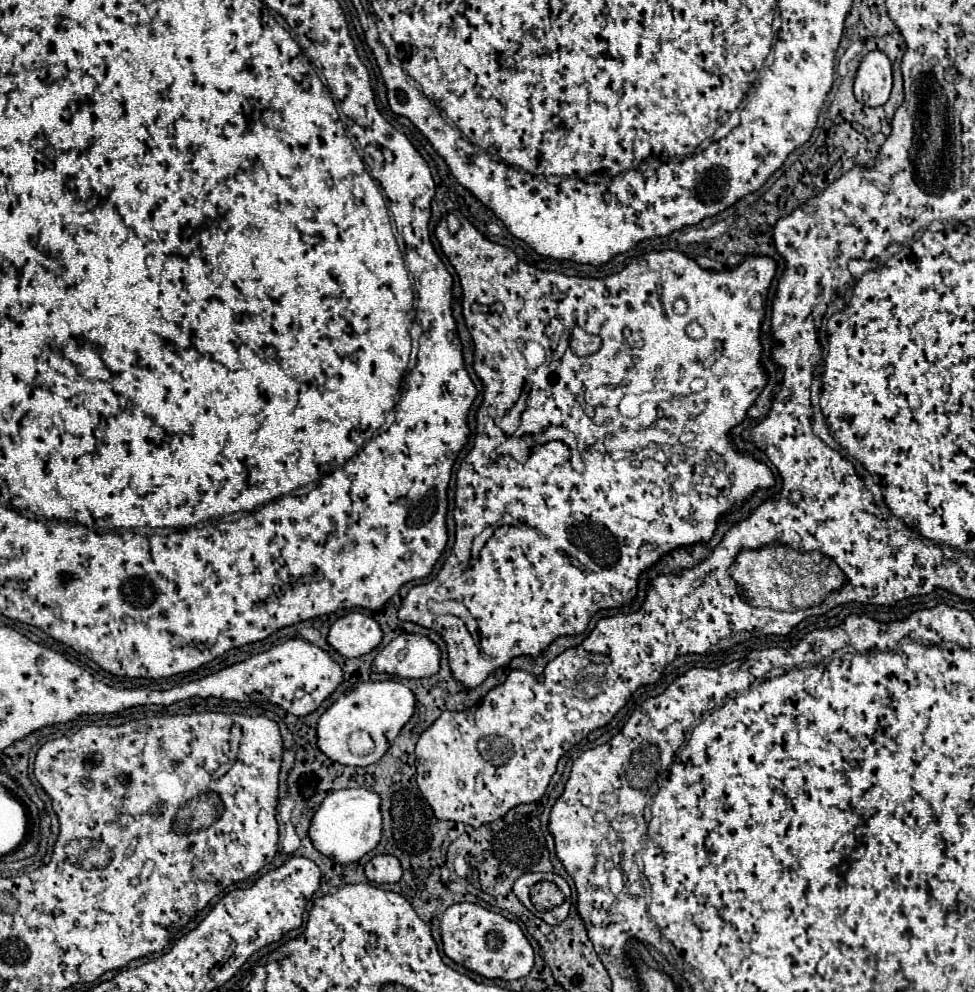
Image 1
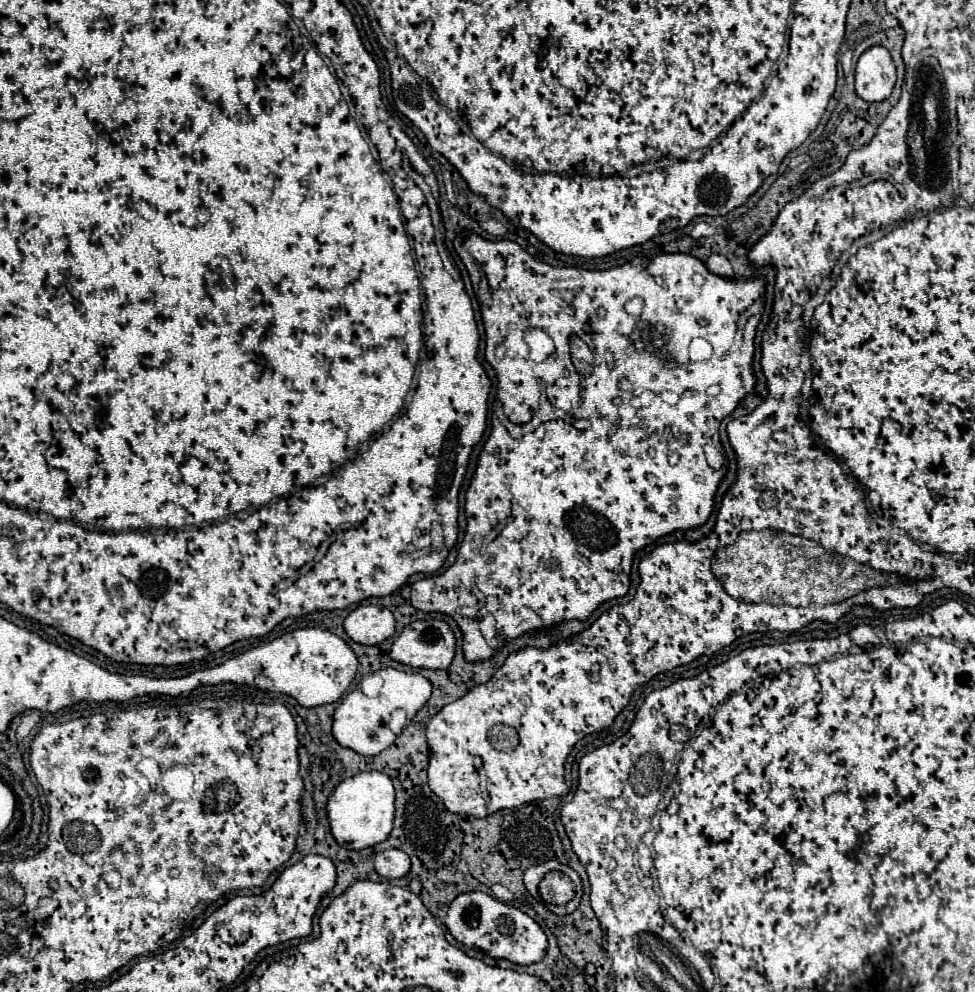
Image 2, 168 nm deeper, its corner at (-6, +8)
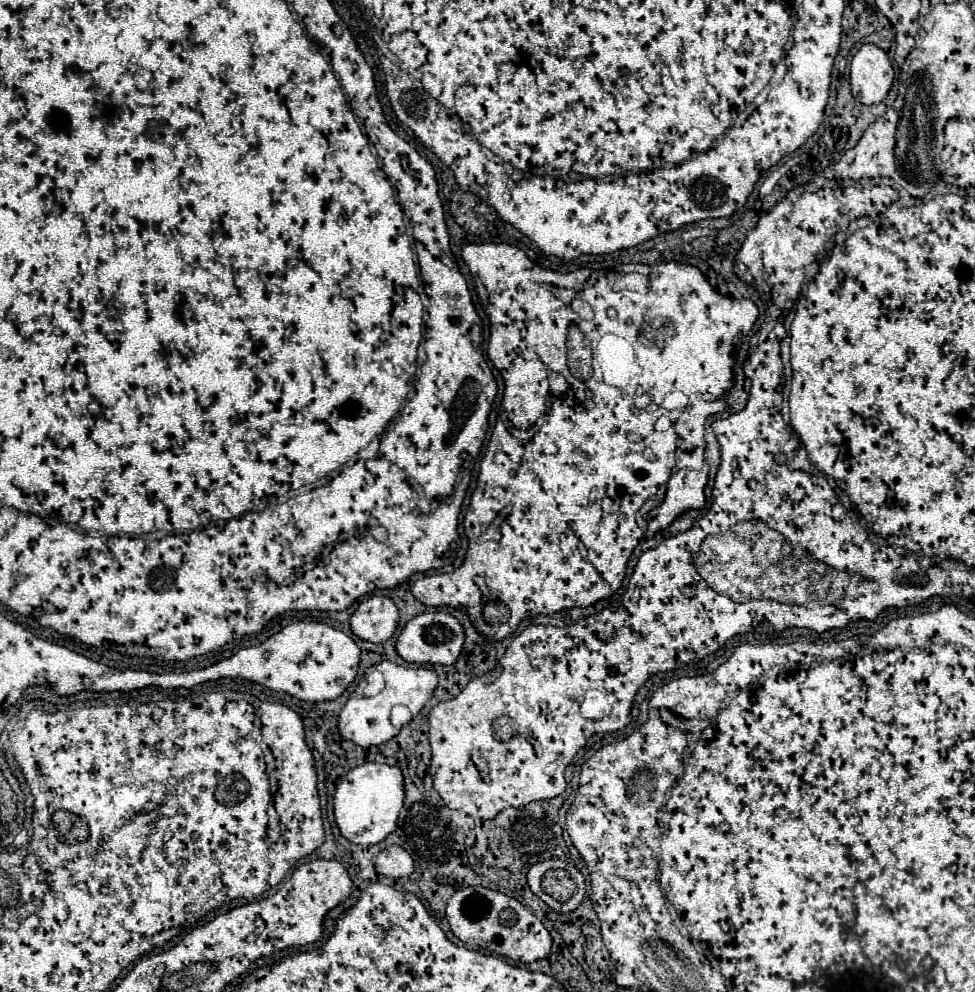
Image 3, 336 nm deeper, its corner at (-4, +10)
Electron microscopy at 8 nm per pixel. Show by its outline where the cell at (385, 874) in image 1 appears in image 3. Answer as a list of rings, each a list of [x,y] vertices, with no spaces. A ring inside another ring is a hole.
[[[388,846],[378,854],[376,870],[380,874],[384,874],[384,876],[406,878],[406,876],[410,876],[414,872],[414,860],[404,848]]]

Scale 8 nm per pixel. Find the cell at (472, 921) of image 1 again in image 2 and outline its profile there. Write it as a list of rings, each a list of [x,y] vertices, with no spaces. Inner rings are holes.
[[[466,892],[454,898],[446,914],[448,932],[466,948],[478,948],[496,960],[510,960],[514,964],[534,964],[546,954],[546,934],[542,928],[524,912],[508,906],[484,892]]]

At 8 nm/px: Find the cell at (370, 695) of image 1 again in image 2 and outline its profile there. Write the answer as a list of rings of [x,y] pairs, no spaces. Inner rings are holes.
[[[394,668],[366,675],[360,682],[360,689],[352,690],[342,700],[342,704],[336,708],[332,734],[342,748],[350,748],[362,756],[376,756],[396,740],[396,734],[388,726],[392,710],[402,708],[402,710],[406,710],[408,718],[414,718],[416,712],[426,704],[426,700],[432,694],[432,684],[422,674],[402,672],[402,670],[394,670]]]

